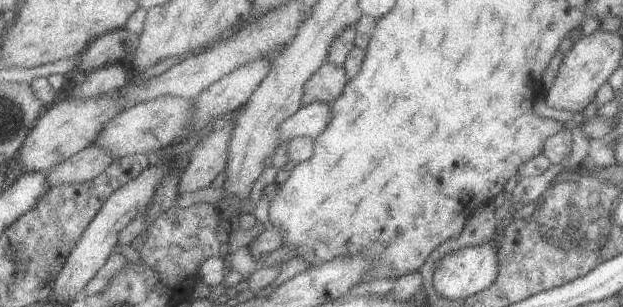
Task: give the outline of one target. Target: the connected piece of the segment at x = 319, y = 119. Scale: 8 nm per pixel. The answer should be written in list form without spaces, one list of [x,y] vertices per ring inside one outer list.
[[[325,102],[304,105],[294,116],[288,117],[281,124],[281,143],[296,137],[316,140],[328,128],[331,116],[331,106]]]

